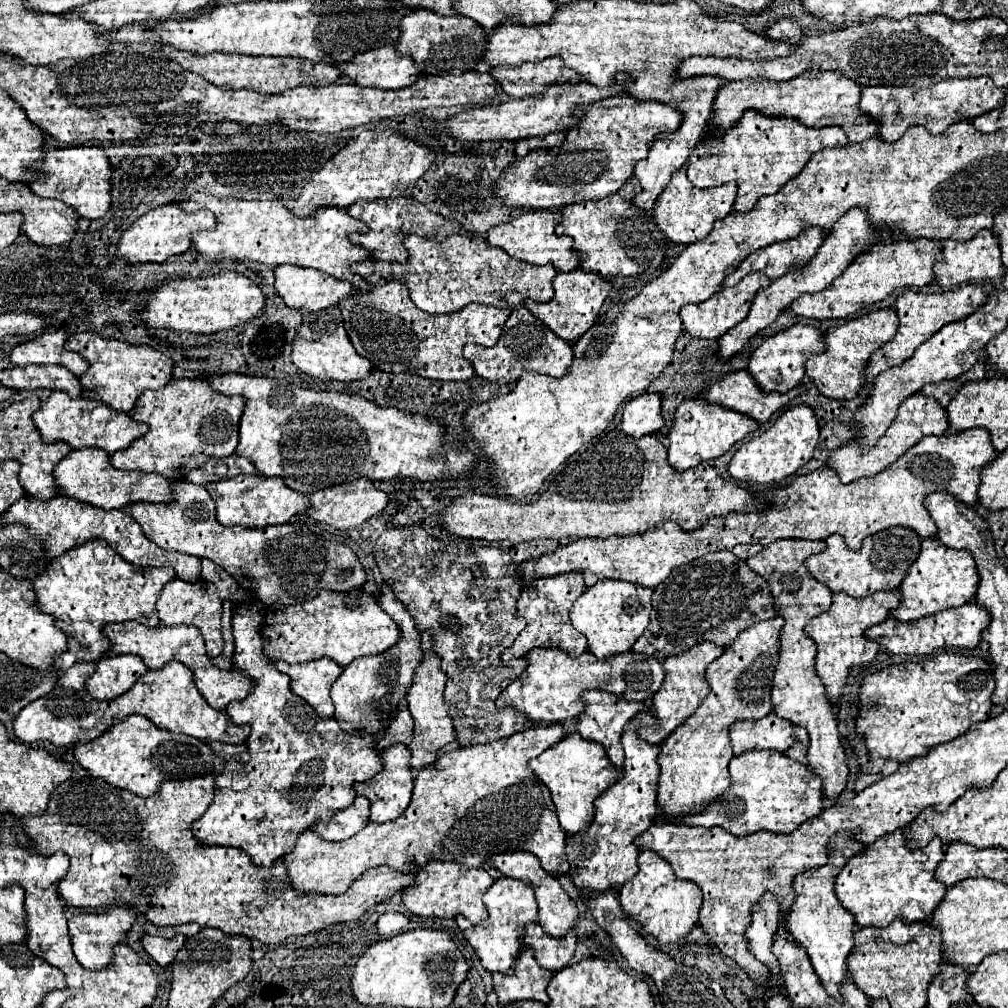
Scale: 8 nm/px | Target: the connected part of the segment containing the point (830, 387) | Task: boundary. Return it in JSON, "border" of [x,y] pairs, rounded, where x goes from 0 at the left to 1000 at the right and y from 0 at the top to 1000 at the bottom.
{"border":[[[876,306],[876,308],[862,310],[854,315],[840,317],[834,323],[822,325],[818,331],[818,341],[820,341],[818,349],[805,353],[799,361],[801,373],[807,377],[811,387],[820,395],[828,395],[828,397],[848,395],[858,383],[856,373],[858,373],[858,365],[862,361],[864,351],[888,333],[890,321],[892,321],[892,315],[890,315],[888,308]]]}

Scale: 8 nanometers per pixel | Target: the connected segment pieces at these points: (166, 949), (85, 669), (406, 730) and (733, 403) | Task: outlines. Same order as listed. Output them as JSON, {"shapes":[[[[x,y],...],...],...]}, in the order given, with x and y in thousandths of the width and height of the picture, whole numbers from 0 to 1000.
{"shapes":[[[[144,927],[142,933],[140,933],[144,944],[158,958],[168,958],[174,952],[176,944],[180,942],[182,935],[184,935],[184,929],[174,929],[174,931],[166,933],[166,931],[160,931],[160,929],[150,929],[150,927]]],[[[76,657],[72,659],[68,665],[63,667],[63,671],[59,673],[59,679],[64,683],[72,683],[72,685],[80,685],[84,681],[84,677],[94,669],[94,659],[92,657]]],[[[398,702],[394,706],[394,710],[388,714],[388,720],[376,730],[374,734],[374,742],[386,742],[390,738],[406,738],[411,730],[411,715],[405,702]]],[[[733,367],[729,371],[719,373],[715,379],[707,379],[697,389],[697,395],[701,399],[711,399],[711,401],[727,405],[731,409],[743,411],[753,421],[759,421],[761,417],[765,417],[765,413],[771,407],[779,405],[797,387],[799,387],[799,383],[791,383],[781,391],[757,389],[741,367]]]]}

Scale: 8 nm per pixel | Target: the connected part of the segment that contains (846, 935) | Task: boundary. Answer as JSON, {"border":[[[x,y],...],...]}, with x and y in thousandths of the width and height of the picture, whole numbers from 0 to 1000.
{"border":[[[834,823],[828,829],[824,829],[824,835],[820,837],[822,855],[814,861],[799,863],[787,871],[787,883],[789,883],[791,891],[789,891],[789,897],[781,903],[779,911],[775,913],[775,919],[787,929],[787,933],[801,942],[805,956],[807,956],[809,964],[813,966],[818,982],[828,990],[832,990],[832,978],[834,978],[836,970],[842,966],[840,948],[846,940],[848,911],[844,911],[844,907],[834,899],[826,881],[828,881],[828,869],[832,867],[834,859],[840,857],[840,853],[844,849],[848,849],[848,847],[856,845],[856,841],[860,841],[860,839],[856,839],[856,835],[846,831],[848,827],[850,827],[850,823]]]}

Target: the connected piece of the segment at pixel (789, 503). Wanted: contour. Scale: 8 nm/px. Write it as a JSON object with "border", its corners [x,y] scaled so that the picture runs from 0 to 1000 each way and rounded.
{"border":[[[961,425],[949,431],[938,431],[938,433],[920,433],[912,440],[908,440],[904,446],[900,446],[890,458],[880,462],[876,468],[862,472],[862,474],[852,474],[844,480],[836,480],[828,466],[824,464],[814,464],[799,472],[791,472],[783,482],[765,486],[761,492],[751,492],[753,496],[759,496],[761,504],[757,508],[741,508],[741,510],[723,510],[717,514],[703,514],[697,522],[689,526],[678,526],[672,518],[656,518],[654,522],[638,528],[638,530],[626,530],[626,532],[606,532],[606,534],[580,534],[580,536],[570,536],[564,542],[553,544],[549,550],[541,550],[535,556],[525,556],[517,562],[519,565],[519,575],[521,579],[529,577],[535,571],[553,571],[559,567],[576,567],[580,571],[580,579],[588,581],[594,575],[600,573],[610,573],[610,575],[622,575],[622,577],[632,577],[642,583],[654,581],[668,563],[674,560],[682,560],[701,548],[711,548],[711,546],[725,546],[731,540],[755,540],[761,542],[763,538],[775,536],[775,534],[797,534],[797,536],[818,536],[824,530],[834,530],[844,546],[850,546],[856,538],[856,534],[884,524],[884,522],[900,522],[906,524],[912,532],[924,534],[928,532],[930,524],[916,502],[918,490],[938,486],[941,490],[947,490],[955,500],[967,502],[969,498],[969,486],[971,486],[971,466],[989,452],[983,437],[981,437],[981,427],[977,425]]]}

